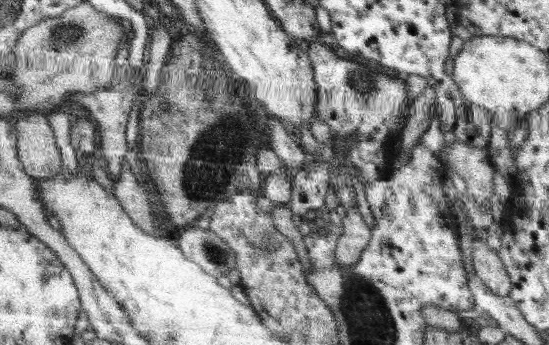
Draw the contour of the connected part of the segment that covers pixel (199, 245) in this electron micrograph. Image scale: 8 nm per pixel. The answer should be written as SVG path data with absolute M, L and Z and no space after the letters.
M196 225L184 228L184 231L178 236L179 246L183 254L191 259L192 262L199 263L208 274L216 278L227 280L227 274L235 269L236 253L222 240L215 232L210 229L203 229Z

